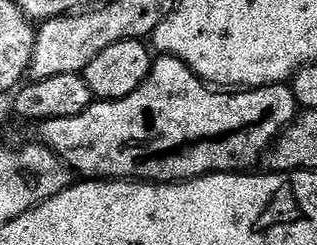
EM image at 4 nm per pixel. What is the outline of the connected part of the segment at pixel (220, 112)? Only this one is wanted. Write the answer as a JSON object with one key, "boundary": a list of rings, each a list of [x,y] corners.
{"boundary":[[[164,54],[153,63],[150,74],[134,94],[130,94],[121,100],[101,100],[94,102],[82,114],[74,118],[58,118],[46,120],[39,125],[40,136],[47,148],[57,152],[61,160],[72,169],[73,173],[90,180],[138,180],[141,182],[175,182],[177,180],[192,180],[195,176],[209,176],[212,172],[244,172],[252,170],[255,164],[261,163],[262,157],[276,142],[277,136],[295,121],[298,115],[298,105],[291,87],[287,83],[267,84],[261,88],[249,88],[247,90],[217,90],[215,87],[204,83],[200,77],[186,67],[177,56]]]}

